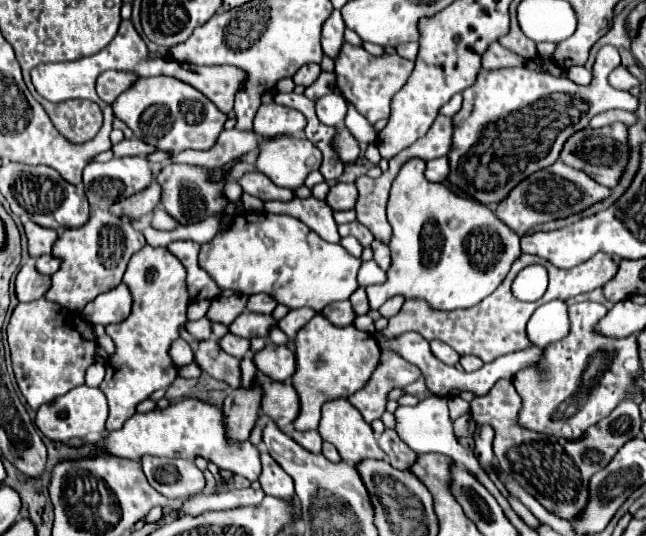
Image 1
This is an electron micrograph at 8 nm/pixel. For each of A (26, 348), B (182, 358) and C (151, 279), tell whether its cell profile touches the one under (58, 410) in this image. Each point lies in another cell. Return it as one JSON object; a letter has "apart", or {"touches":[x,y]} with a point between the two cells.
{"A":{"touches":[60,396]},"B":"apart","C":{"touches":[108,407]}}

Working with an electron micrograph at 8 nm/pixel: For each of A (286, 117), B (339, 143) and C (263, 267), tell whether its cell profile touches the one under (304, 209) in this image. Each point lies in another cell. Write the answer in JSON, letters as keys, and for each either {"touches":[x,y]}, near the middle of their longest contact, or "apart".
{"A":"apart","B":"apart","C":{"touches":[304,223]}}

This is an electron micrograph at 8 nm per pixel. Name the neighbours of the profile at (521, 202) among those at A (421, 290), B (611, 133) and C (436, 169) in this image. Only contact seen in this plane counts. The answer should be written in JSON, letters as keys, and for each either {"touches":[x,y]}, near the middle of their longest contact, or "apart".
{"A":{"touches":[506,224]},"B":{"touches":[585,173]},"C":"apart"}

